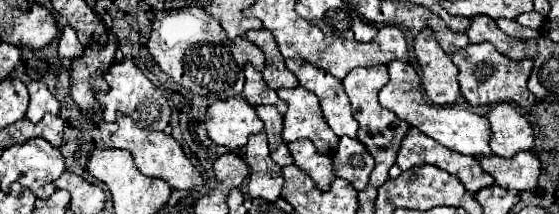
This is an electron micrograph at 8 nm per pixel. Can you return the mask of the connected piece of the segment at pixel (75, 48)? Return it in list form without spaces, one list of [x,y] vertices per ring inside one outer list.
[[[65,25],[63,31],[61,31],[61,37],[59,37],[59,59],[61,59],[61,65],[65,69],[71,69],[71,59],[73,57],[79,57],[83,55],[83,45],[79,43],[75,31]]]

